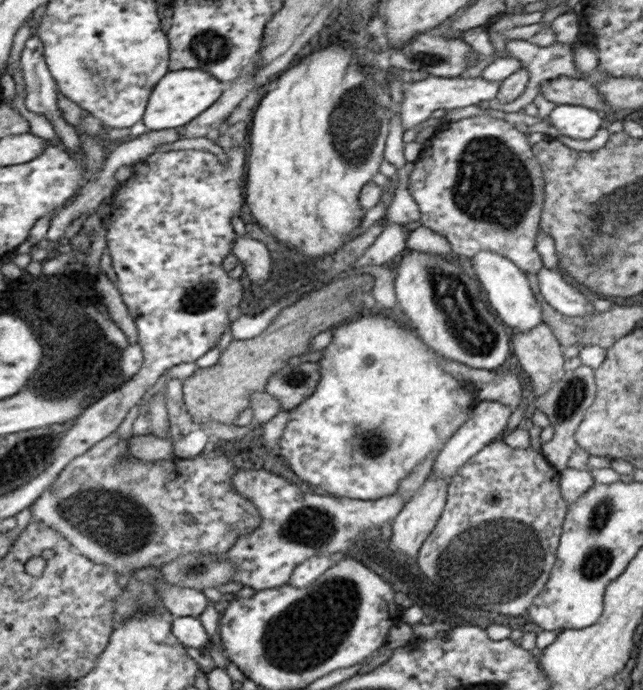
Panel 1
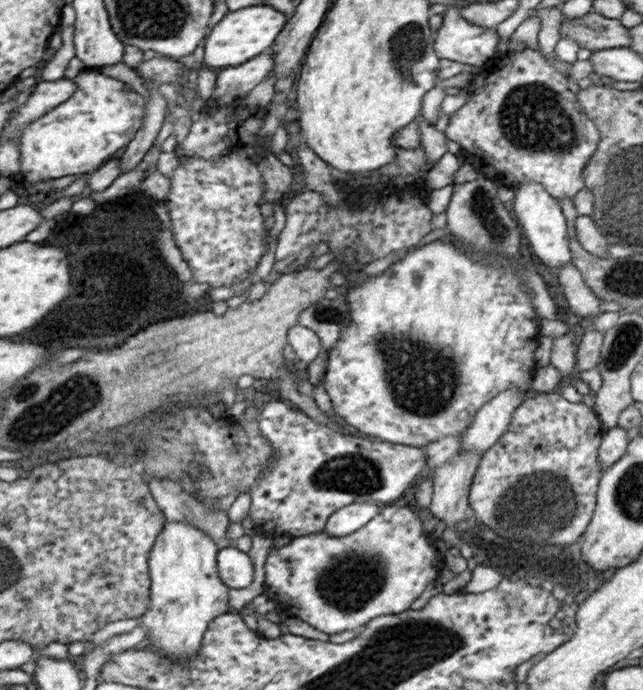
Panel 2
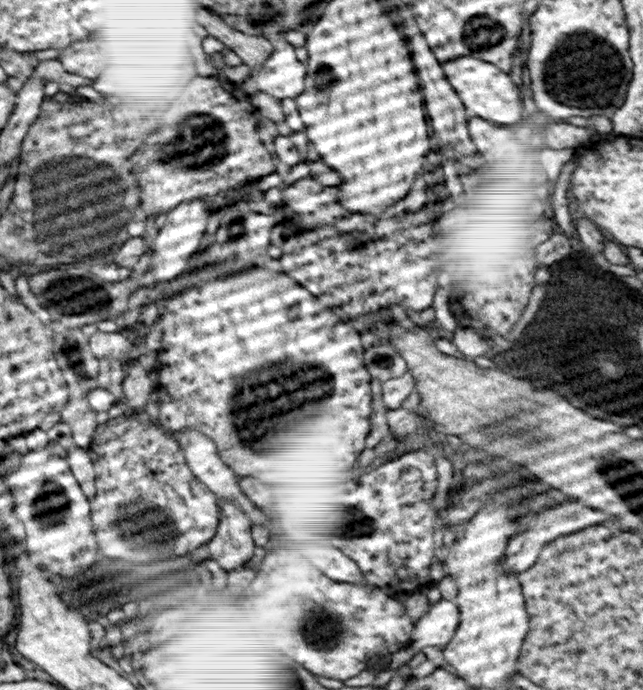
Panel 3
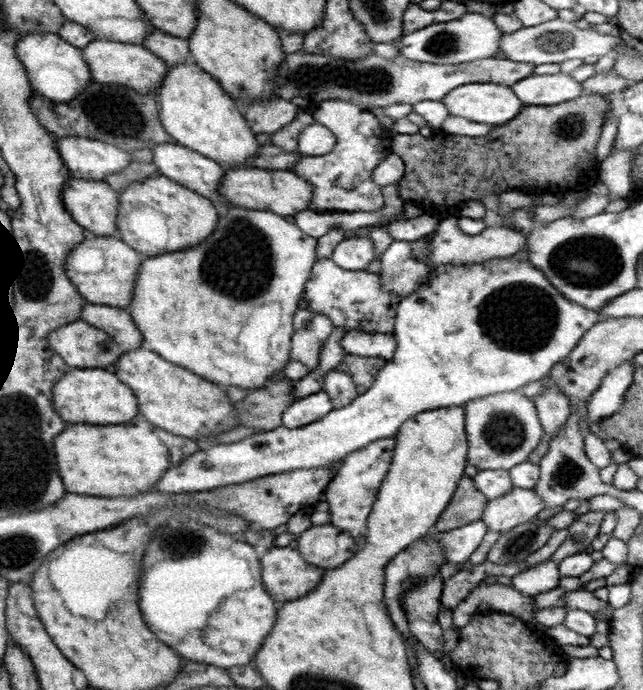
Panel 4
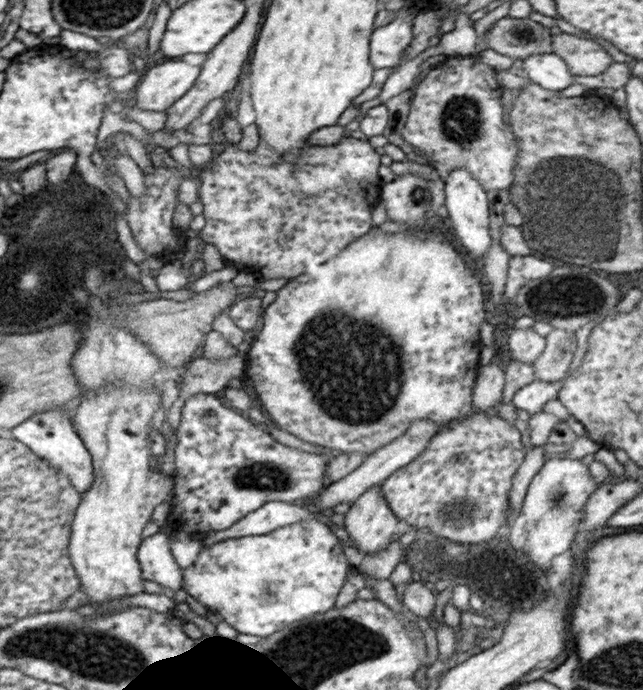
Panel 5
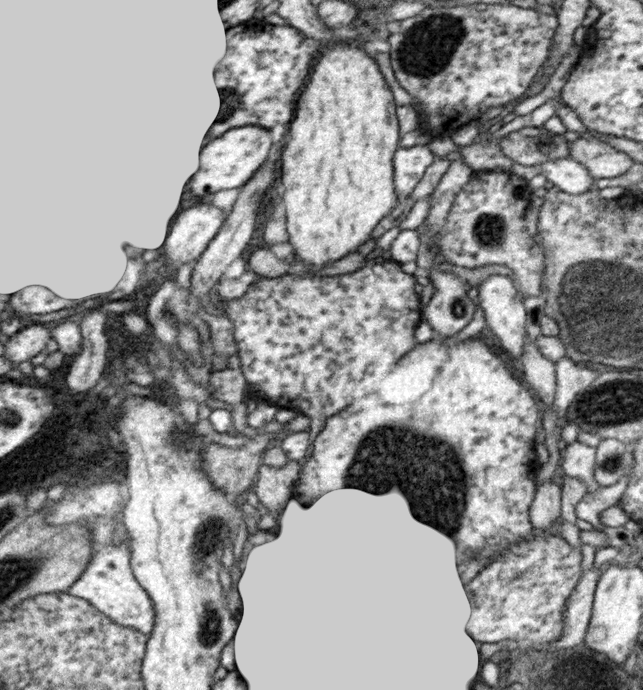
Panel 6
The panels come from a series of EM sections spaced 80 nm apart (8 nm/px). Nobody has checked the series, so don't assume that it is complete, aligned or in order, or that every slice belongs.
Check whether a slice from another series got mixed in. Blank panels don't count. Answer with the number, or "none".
4

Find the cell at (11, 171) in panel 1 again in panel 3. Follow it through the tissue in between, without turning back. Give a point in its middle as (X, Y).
(616, 182)

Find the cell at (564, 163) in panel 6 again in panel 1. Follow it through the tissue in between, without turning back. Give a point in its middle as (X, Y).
(580, 122)

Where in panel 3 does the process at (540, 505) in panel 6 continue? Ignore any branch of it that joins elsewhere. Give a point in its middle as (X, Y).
(136, 387)

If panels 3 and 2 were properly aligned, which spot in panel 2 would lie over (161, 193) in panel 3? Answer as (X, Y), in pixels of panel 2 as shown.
(560, 171)

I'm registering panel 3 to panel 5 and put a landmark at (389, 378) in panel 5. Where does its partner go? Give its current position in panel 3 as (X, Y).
(236, 406)

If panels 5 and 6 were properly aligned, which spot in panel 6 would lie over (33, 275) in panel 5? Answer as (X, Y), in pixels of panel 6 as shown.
(81, 428)

